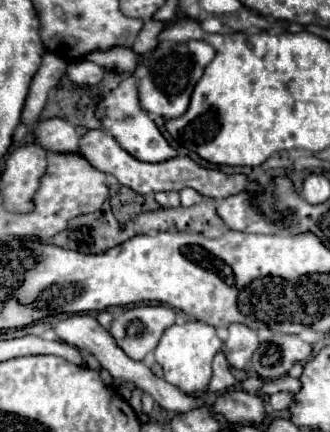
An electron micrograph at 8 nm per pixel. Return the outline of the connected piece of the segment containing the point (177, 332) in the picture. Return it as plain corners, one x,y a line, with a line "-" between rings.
193,320
193,322
169,326
163,332
153,354
157,362
161,364
165,372
165,380
169,384
181,388
187,394
197,394
197,392
203,392
211,380
211,362
219,348
221,348
221,338
217,336
215,328
205,322

